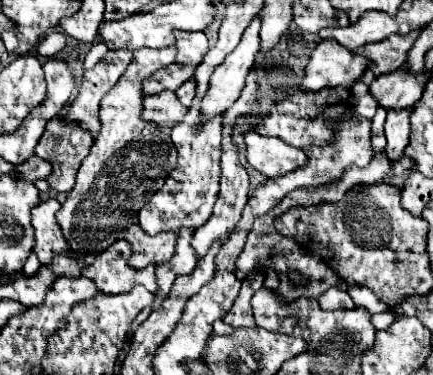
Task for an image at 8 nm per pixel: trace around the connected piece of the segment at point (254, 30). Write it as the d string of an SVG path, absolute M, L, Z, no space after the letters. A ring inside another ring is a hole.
M257 16L245 30L239 46L211 74L211 88L201 100L201 112L205 118L225 114L225 110L239 98L247 72L253 66L255 52L259 50L259 26L261 20Z

